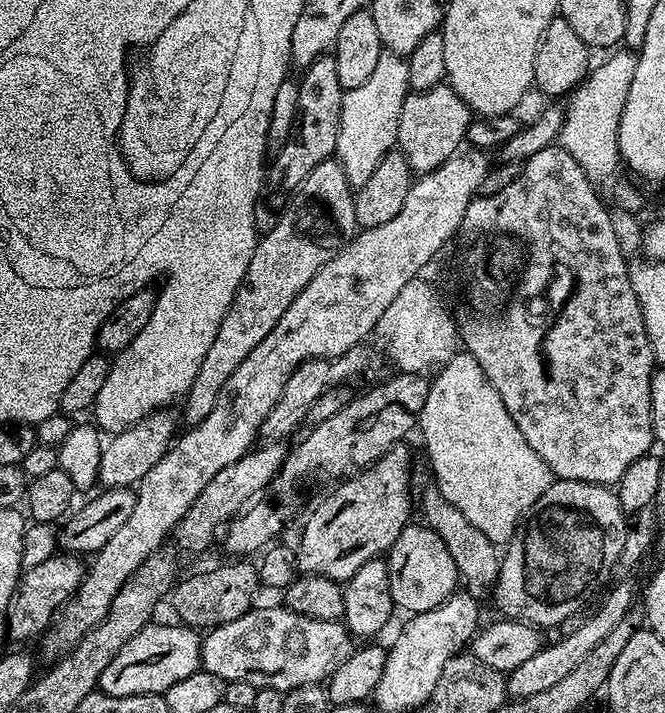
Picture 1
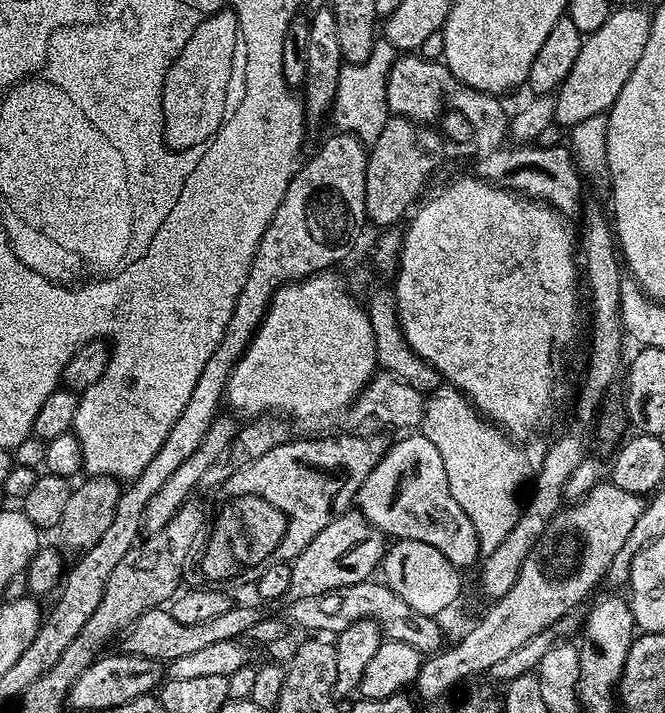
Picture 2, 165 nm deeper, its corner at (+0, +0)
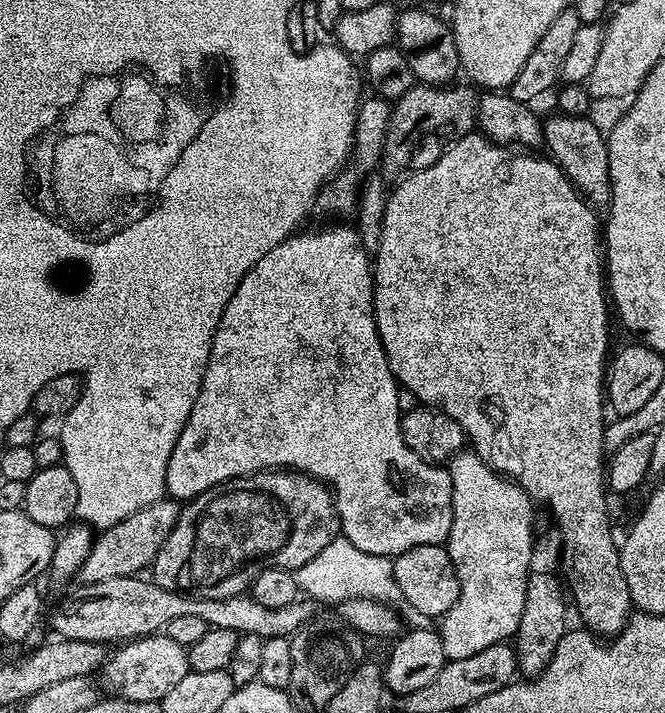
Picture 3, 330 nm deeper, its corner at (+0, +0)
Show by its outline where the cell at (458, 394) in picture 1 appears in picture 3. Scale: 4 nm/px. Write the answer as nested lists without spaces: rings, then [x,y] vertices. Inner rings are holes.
[[[475,451],[456,453],[446,467],[452,479],[452,525],[446,541],[450,558],[456,567],[460,597],[439,621],[442,650],[448,660],[482,654],[486,646],[503,644],[516,635],[525,605],[528,575],[532,564],[532,508],[534,502],[515,480],[500,475]]]

